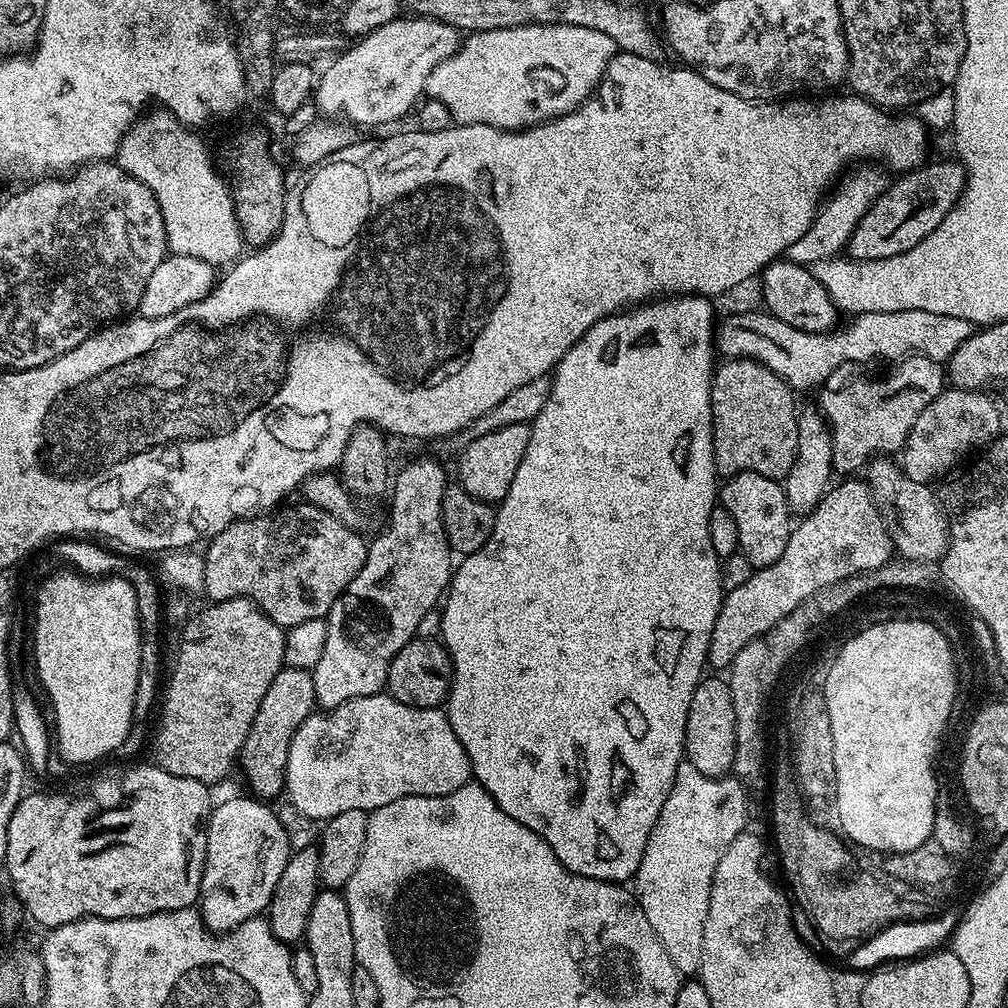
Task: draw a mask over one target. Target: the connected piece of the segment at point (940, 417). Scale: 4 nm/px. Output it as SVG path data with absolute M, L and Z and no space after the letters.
M948 388L932 400L915 419L900 456L900 465L914 482L932 484L974 448L992 443L1001 433L1000 412L995 402L977 389Z

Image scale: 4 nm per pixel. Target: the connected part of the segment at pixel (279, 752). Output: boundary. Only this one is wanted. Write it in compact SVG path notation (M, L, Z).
M285 666L278 674L274 674L274 682L266 690L266 698L262 698L262 706L258 706L258 714L250 726L250 734L246 734L246 742L240 750L238 768L244 771L251 791L260 798L272 798L285 791L284 771L286 758L290 750L290 742L302 726L307 716L312 715L317 707L314 694L314 678L306 668Z

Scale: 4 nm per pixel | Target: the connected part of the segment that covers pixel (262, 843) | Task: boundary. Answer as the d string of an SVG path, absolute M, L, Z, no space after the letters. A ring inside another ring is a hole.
M236 796L221 804L219 801L208 818L198 911L209 932L223 934L242 922L257 919L272 901L282 866L286 866L290 855L286 830L278 822L276 808L248 796Z

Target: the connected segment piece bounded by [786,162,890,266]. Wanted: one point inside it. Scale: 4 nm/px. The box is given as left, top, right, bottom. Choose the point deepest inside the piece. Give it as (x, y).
(836, 219)

